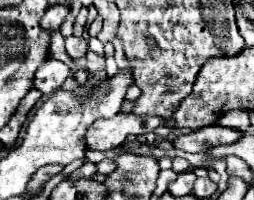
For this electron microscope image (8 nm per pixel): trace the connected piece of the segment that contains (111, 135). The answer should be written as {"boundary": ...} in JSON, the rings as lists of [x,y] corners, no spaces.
{"boundary":[[[116,114],[116,118],[100,118],[96,120],[86,134],[86,146],[92,150],[114,150],[124,144],[128,134],[146,134],[156,126],[168,124],[166,118],[160,116],[138,116],[138,114]]]}

